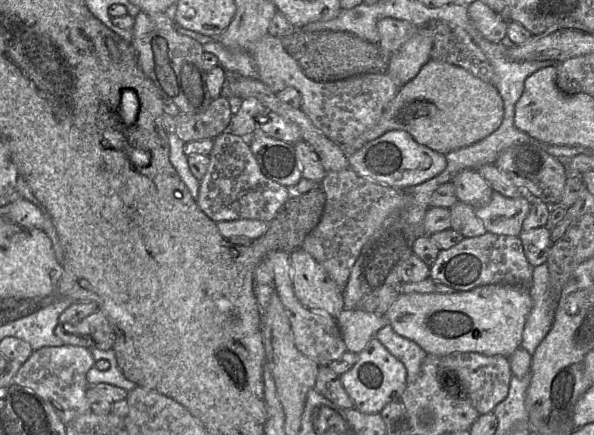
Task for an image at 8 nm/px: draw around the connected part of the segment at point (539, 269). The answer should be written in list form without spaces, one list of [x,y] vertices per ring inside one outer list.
[[[547,262],[533,268],[529,293],[533,306],[523,330],[521,347],[533,356],[551,329],[555,312]]]

